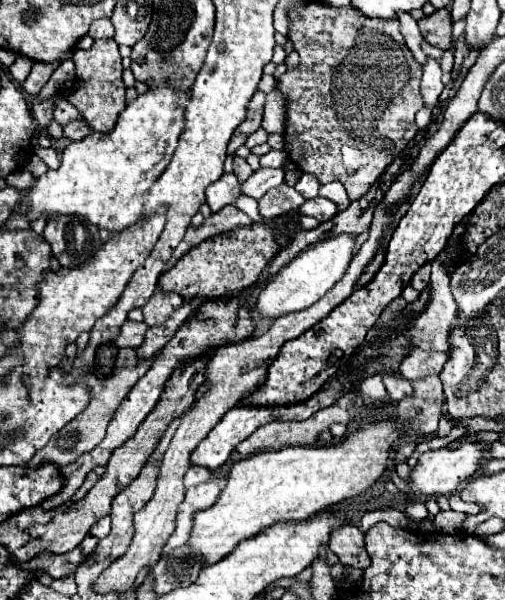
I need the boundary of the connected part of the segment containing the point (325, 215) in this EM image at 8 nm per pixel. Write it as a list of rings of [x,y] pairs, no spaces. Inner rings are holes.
[[[315,197],[315,199],[305,201],[305,203],[299,207],[299,213],[301,213],[301,215],[315,217],[317,221],[327,221],[327,219],[335,217],[337,209],[335,209],[335,203],[333,203],[333,201],[323,199],[323,197]]]

